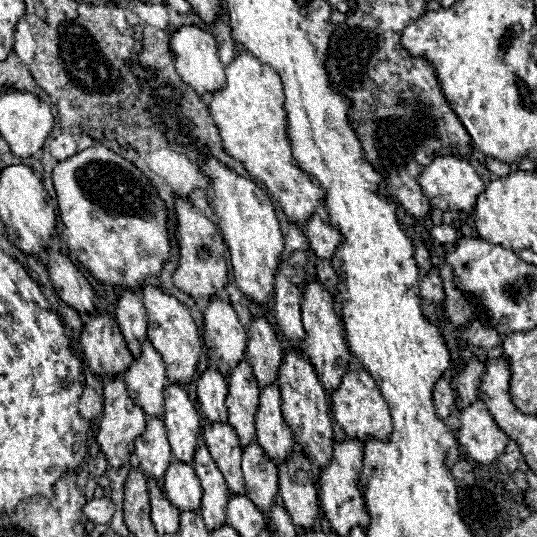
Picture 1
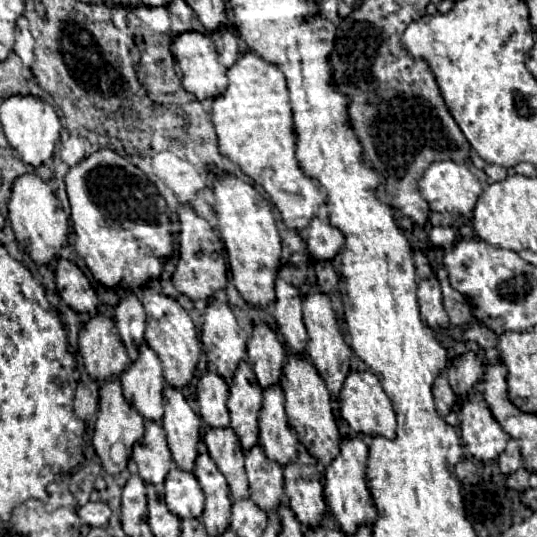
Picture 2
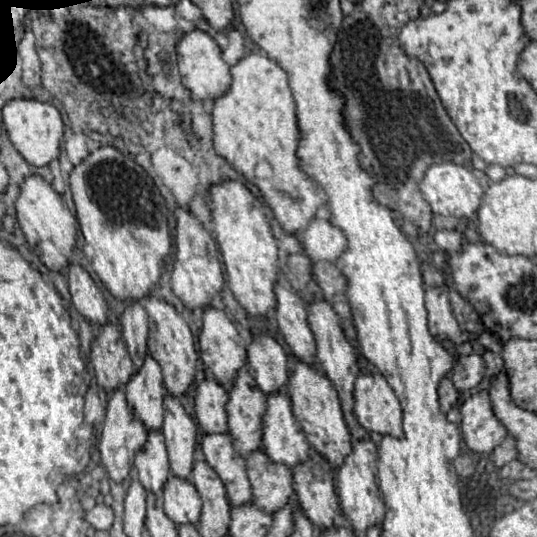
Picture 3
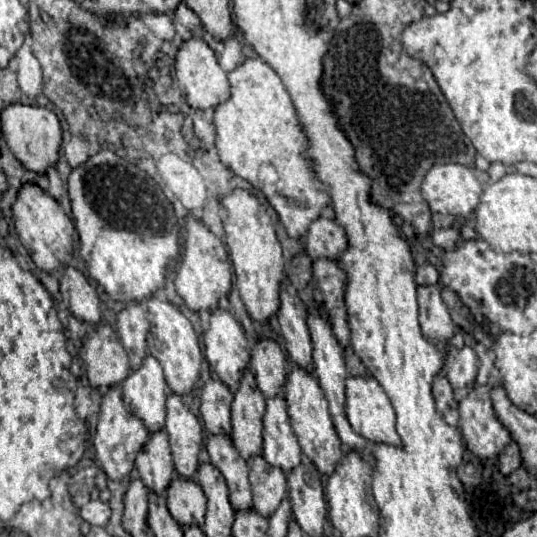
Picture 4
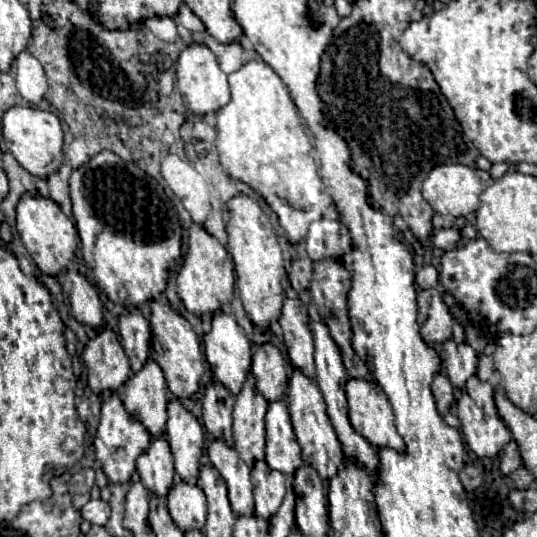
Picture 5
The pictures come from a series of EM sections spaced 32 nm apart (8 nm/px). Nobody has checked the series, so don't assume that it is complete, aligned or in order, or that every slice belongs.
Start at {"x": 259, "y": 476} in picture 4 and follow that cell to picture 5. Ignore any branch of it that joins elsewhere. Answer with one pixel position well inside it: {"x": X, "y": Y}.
{"x": 269, "y": 486}

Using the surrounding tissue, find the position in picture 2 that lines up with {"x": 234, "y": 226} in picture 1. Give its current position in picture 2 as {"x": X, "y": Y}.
{"x": 230, "y": 225}

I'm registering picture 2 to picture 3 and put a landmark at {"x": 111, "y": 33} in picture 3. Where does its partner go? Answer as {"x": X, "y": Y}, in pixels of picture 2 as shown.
{"x": 108, "y": 36}

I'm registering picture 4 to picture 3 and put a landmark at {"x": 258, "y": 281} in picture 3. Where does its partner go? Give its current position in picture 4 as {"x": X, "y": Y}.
{"x": 262, "y": 280}

